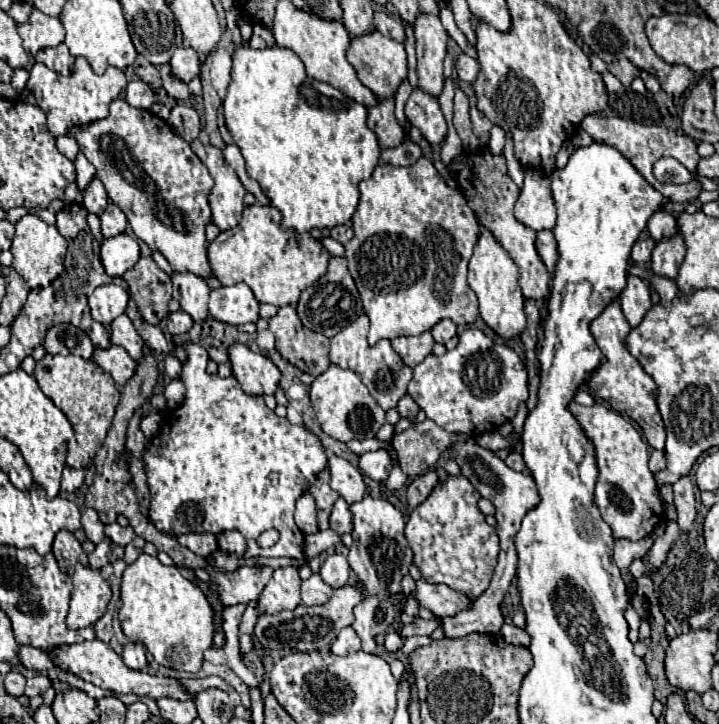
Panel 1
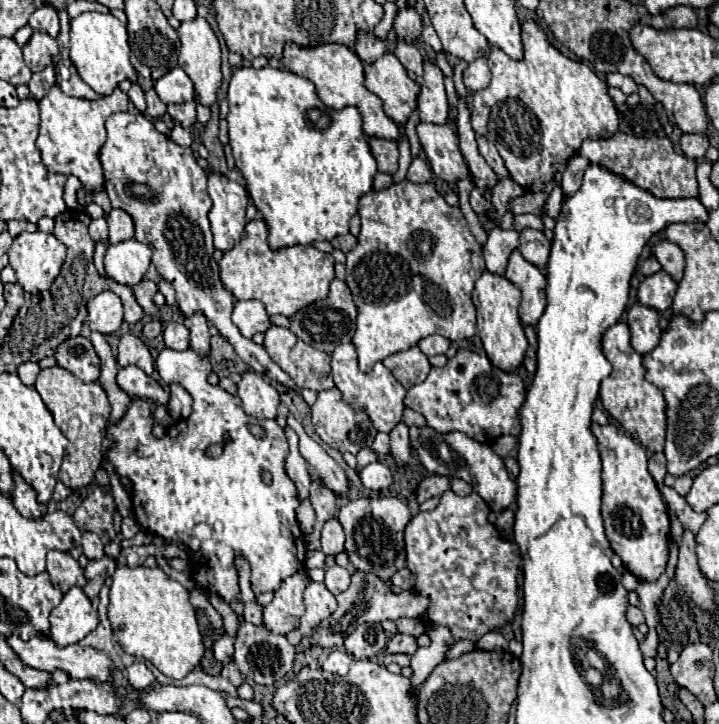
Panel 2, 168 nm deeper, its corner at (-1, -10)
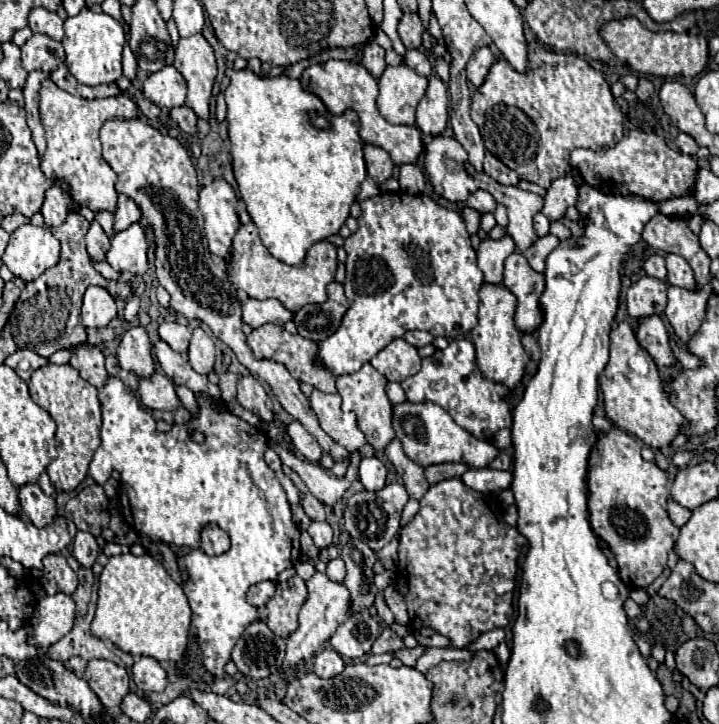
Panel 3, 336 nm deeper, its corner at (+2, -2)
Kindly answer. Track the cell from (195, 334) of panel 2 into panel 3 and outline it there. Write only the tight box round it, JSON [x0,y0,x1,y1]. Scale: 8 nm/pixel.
[189,328,215,374]

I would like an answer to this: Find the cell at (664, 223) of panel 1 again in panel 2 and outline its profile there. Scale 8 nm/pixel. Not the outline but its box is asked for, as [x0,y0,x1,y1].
[656,240,684,282]

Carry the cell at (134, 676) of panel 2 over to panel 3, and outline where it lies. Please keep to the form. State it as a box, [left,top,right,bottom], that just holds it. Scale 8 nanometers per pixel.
[131,656,167,694]

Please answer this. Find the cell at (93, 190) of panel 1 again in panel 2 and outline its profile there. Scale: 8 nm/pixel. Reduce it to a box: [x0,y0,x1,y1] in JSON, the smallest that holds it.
[90,218,108,244]

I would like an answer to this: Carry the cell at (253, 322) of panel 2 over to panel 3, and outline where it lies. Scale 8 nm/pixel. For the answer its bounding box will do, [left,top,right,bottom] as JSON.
[241,298,293,328]

